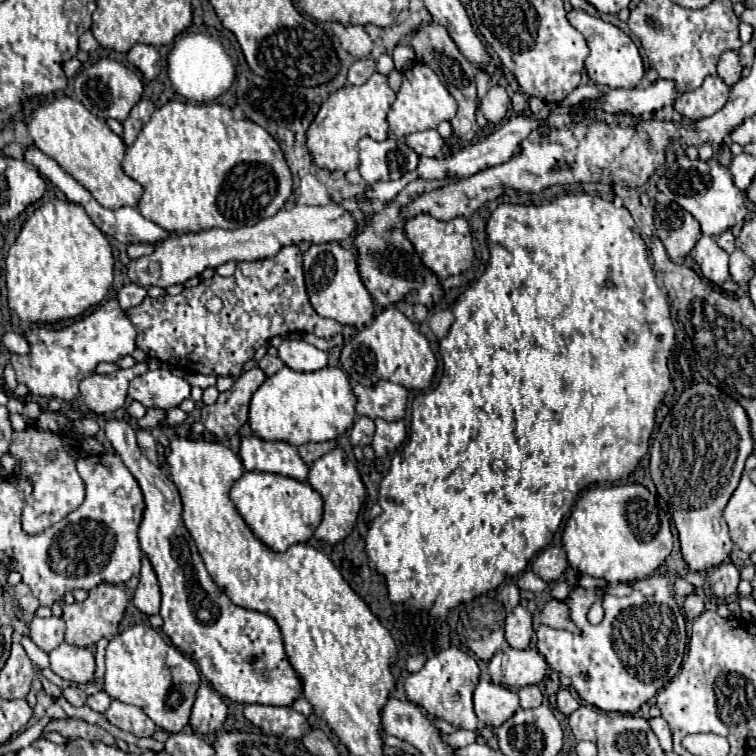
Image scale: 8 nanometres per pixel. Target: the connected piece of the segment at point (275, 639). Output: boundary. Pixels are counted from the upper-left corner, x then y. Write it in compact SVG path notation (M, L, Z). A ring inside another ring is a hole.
M110 419L106 423L106 439L134 475L144 495L138 539L160 581L162 631L184 655L198 663L200 673L210 681L218 695L242 705L292 705L292 701L300 697L302 685L288 663L276 621L264 613L234 605L212 581L184 527L182 501L176 485L158 465L144 457L136 443L136 431L122 419Z

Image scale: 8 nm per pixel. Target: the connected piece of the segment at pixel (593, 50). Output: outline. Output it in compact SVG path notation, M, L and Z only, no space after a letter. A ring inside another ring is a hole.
M570 11L568 13L568 21L586 37L588 41L588 47L590 47L590 55L586 59L586 71L588 71L588 77L598 83L598 85L608 85L610 89L630 89L630 87L636 87L642 77L644 77L644 63L642 63L642 57L638 53L638 47L634 45L634 41L624 33L620 31L618 27L602 21L600 17L592 17L584 11Z

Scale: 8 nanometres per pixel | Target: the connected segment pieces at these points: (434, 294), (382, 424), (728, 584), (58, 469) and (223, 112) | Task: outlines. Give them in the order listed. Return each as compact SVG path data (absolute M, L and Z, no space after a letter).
M416 179L412 183L406 185L404 191L398 193L398 197L388 203L382 211L370 215L366 219L366 227L354 237L354 249L358 253L358 269L360 269L360 279L364 281L364 287L368 289L372 301L386 309L398 301L408 301L408 303L420 303L428 309L432 309L434 305L438 305L444 297L440 279L420 261L414 245L410 243L410 239L406 237L404 229L396 229L396 217L400 215L402 207L408 205L408 201L414 201L418 195L426 193L426 191L434 191L442 185L446 185L448 179L444 181L424 181L424 179Z
M376 419L376 433L372 439L372 449L376 457L384 457L396 453L398 447L406 439L406 425L404 421L384 421Z
M724 561L720 567L714 569L710 575L710 589L718 599L734 599L736 589L740 583L740 571L734 567L732 561Z
M28 425L24 431L12 435L10 453L16 455L22 463L22 469L16 477L32 479L34 493L26 499L24 513L22 513L22 527L26 533L36 535L42 533L46 527L62 521L72 509L80 507L84 501L84 481L76 471L76 461L68 453L58 433L40 431L36 425Z
M168 101L154 111L152 119L138 133L134 145L126 149L122 161L124 173L144 187L138 209L146 219L172 233L198 233L212 227L238 229L244 225L256 225L280 211L292 195L292 173L286 165L284 153L266 129L245 117L235 119L233 113L234 109L220 103L192 105L182 101Z

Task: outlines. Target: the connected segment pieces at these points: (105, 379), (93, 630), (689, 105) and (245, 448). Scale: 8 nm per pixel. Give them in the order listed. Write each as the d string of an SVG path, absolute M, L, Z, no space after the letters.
M136 363L130 369L118 369L112 375L91 375L80 383L80 395L86 407L96 415L114 413L126 401L130 379L148 371L146 363Z
M100 583L98 587L94 587L88 595L86 601L82 603L74 603L74 605L62 605L62 619L66 623L66 643L68 645L76 645L76 647L94 647L100 637L112 639L118 633L118 625L122 621L124 609L128 605L126 593L124 589L110 585L110 583Z
M712 75L704 79L700 89L682 93L674 103L674 109L686 119L704 119L720 111L726 105L728 95L730 87L718 75Z
M256 435L242 439L240 445L240 457L246 471L266 471L266 473L278 473L284 477L298 479L302 483L308 483L308 465L300 459L298 449L294 445L288 445L284 441L262 441Z

